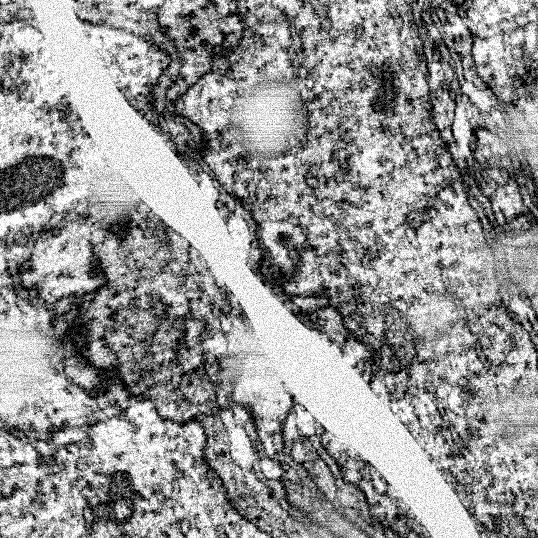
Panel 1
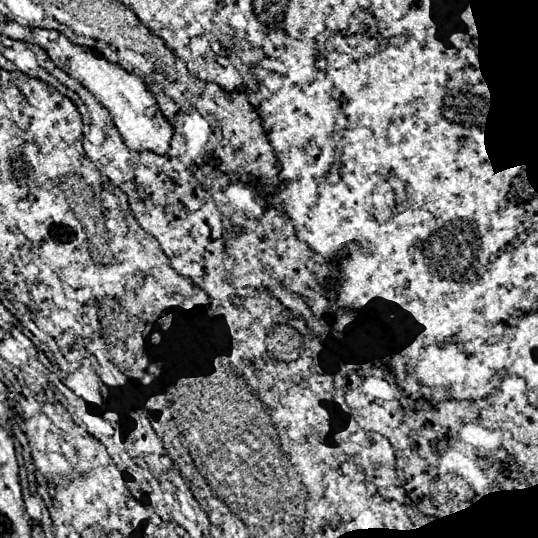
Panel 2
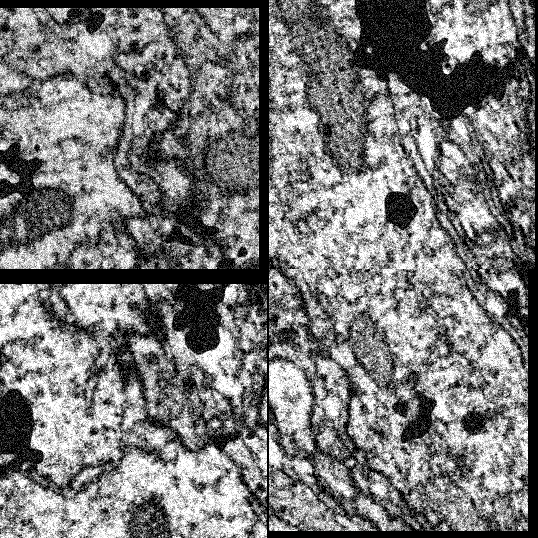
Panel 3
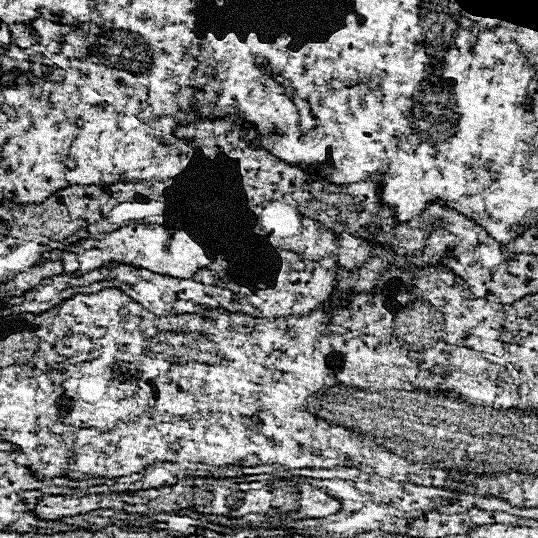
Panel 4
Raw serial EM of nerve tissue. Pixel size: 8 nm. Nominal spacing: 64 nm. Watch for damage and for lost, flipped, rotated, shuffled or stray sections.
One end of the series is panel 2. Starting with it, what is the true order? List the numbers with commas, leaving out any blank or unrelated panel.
2, 4, 3, 1

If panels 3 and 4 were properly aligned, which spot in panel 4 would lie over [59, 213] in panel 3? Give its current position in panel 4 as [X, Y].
[430, 121]

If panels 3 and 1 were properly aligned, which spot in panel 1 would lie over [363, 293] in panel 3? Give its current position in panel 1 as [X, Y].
[393, 276]

